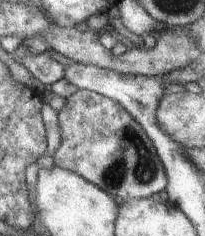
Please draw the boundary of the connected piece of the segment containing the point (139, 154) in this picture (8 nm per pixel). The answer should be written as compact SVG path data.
M78 91L68 99L66 107L58 111L58 117L62 145L54 153L56 167L78 173L112 197L122 197L124 201L150 199L168 187L166 165L158 147L144 125L120 101L94 91Z

